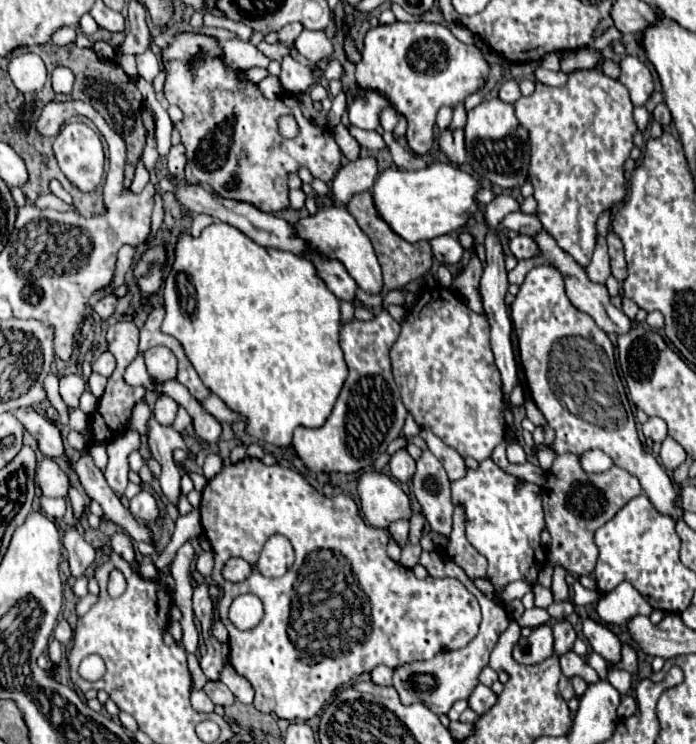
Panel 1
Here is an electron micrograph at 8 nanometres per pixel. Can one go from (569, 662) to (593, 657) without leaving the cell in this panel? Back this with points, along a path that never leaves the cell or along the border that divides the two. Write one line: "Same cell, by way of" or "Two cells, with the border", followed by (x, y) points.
Two cells, with the border (586, 658), (587, 663), (598, 673), (601, 680)

